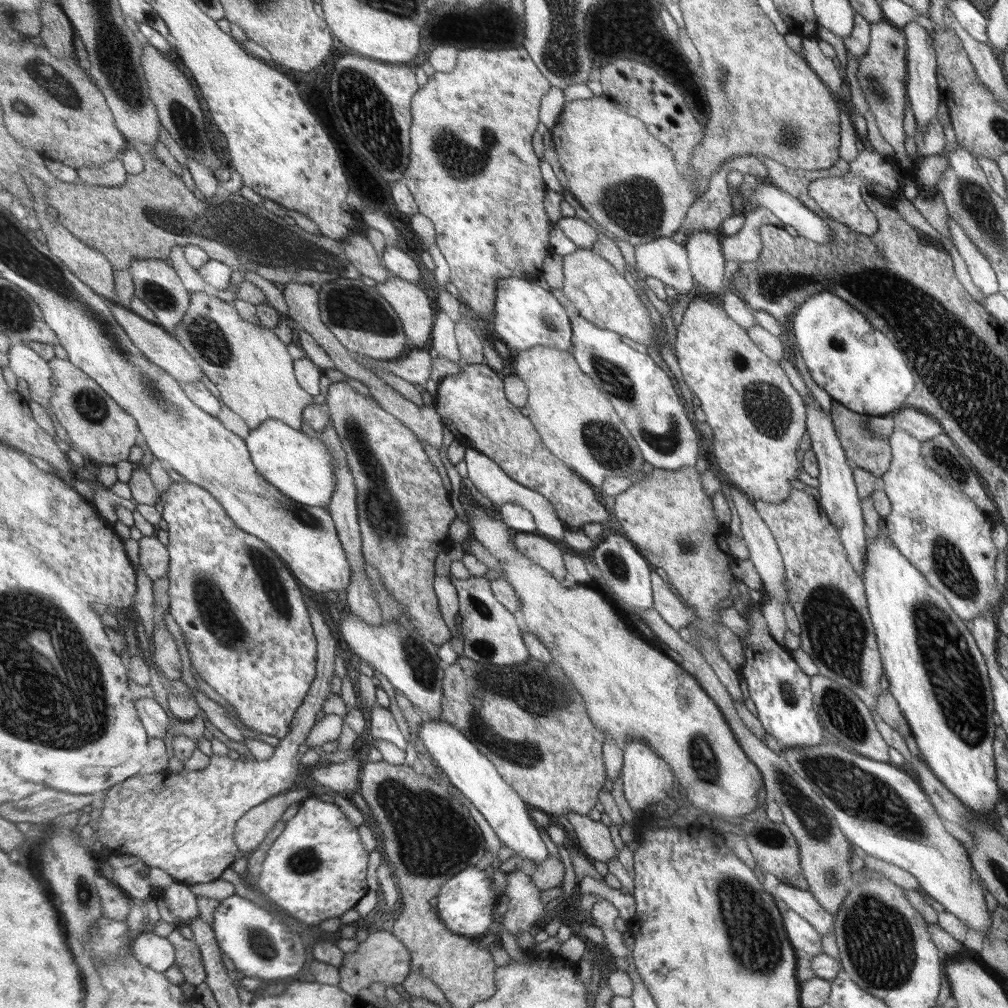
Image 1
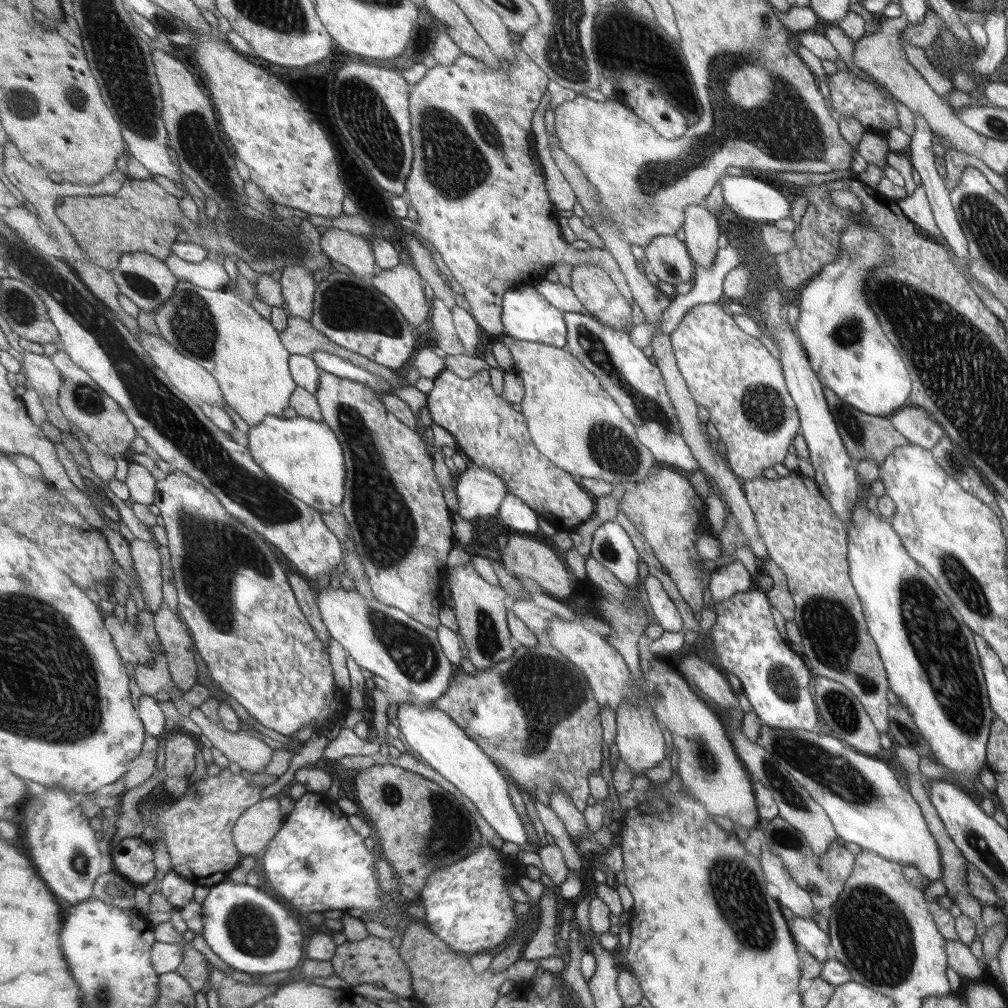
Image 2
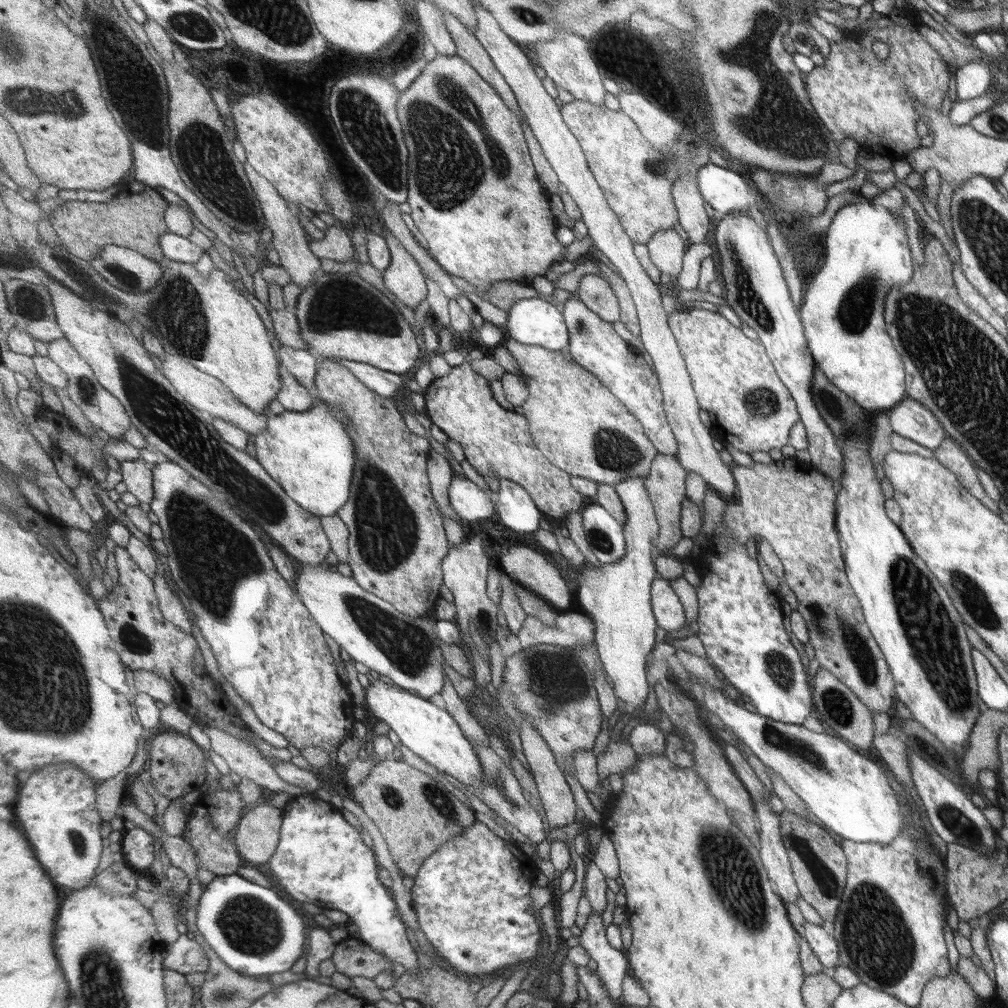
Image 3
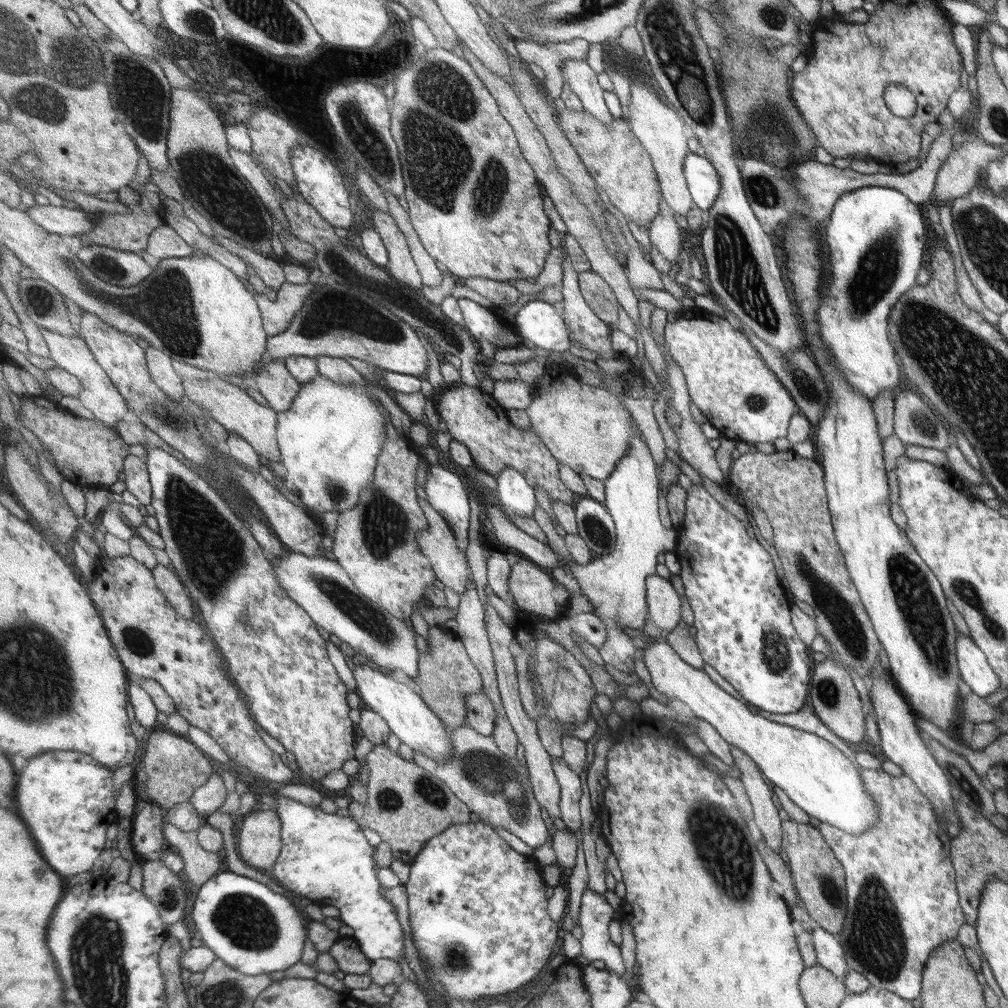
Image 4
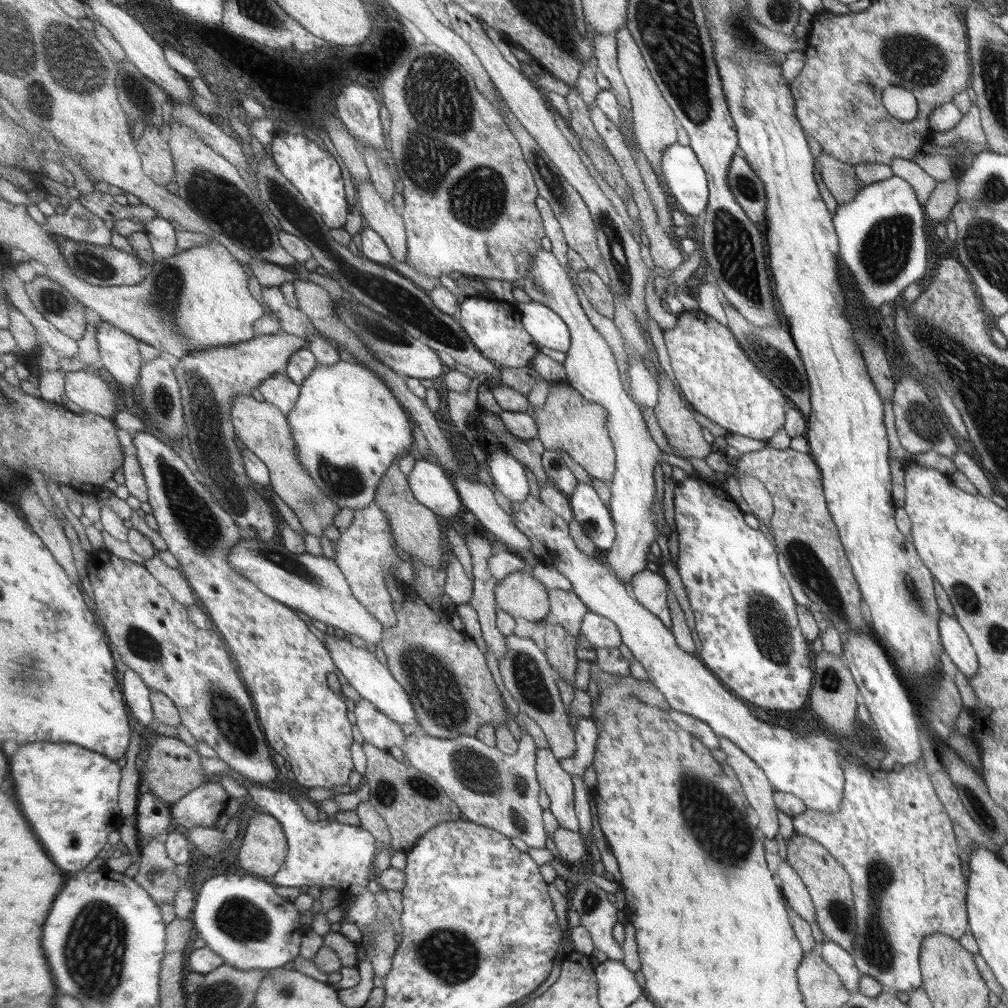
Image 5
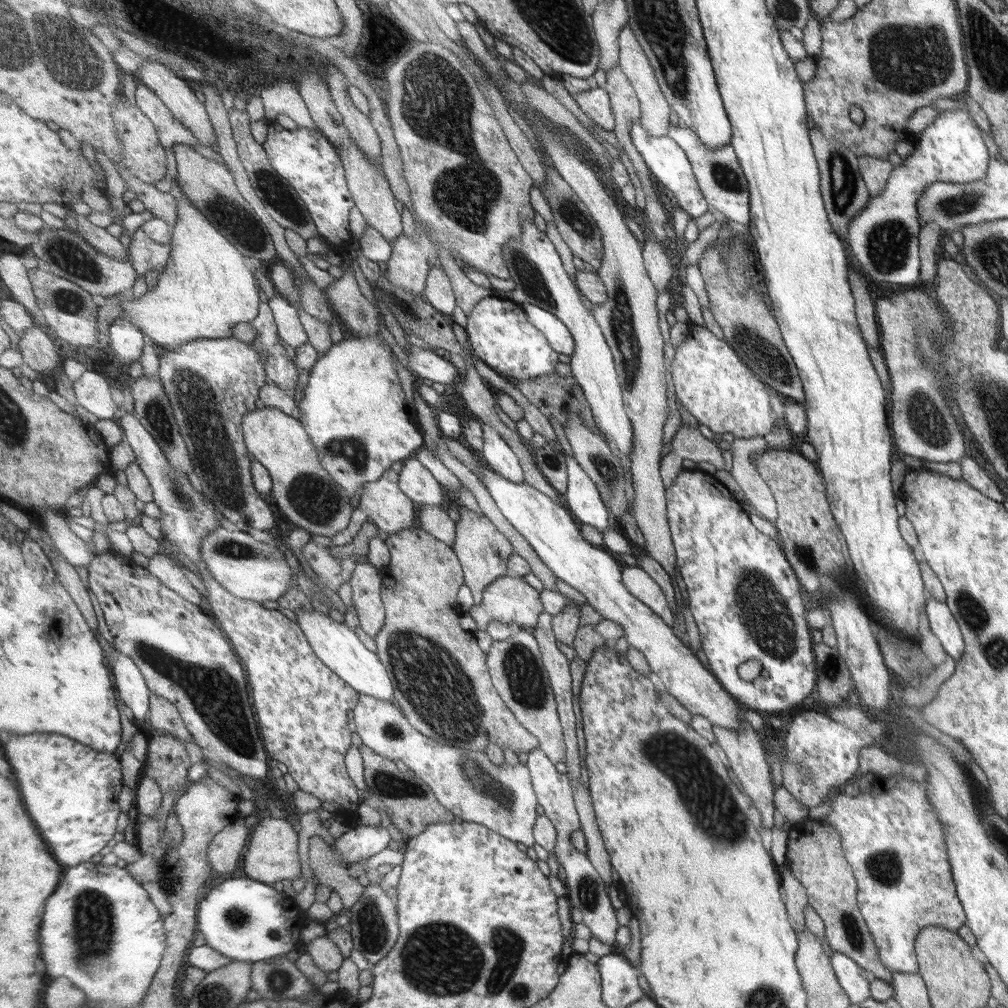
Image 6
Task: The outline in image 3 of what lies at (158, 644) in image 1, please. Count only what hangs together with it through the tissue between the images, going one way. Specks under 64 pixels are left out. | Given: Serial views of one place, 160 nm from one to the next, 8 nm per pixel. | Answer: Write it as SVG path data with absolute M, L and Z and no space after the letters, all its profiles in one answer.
M155 574L153 586L155 586L155 594L159 598L159 608L161 612L173 623L179 625L183 632L191 634L191 618L187 614L187 608L183 606L183 602L179 600L179 596L173 592L171 588L172 582L167 582L167 578L163 578L161 574Z

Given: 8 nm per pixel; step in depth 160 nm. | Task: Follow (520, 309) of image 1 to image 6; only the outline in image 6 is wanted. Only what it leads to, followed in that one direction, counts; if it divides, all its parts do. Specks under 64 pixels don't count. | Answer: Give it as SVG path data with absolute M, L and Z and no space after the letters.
M524 304L522 307L528 314L529 320L547 336L550 345L557 352L569 357L575 354L576 340L570 328L558 316L555 316L555 313L539 308L535 304Z

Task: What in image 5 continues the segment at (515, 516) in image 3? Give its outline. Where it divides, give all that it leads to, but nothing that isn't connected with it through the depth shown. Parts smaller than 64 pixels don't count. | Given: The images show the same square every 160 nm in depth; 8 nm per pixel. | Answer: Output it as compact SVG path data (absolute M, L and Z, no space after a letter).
M505 449L487 454L487 462L489 474L500 492L511 501L525 502L529 496L525 465Z

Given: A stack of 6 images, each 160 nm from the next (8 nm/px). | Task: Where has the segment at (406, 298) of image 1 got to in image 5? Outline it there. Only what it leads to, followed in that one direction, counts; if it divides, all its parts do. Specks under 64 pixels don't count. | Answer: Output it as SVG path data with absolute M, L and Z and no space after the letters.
M369 179L356 185L358 209L364 225L375 230L388 244L394 261L408 262L408 237L406 222L397 206L379 194L374 182Z

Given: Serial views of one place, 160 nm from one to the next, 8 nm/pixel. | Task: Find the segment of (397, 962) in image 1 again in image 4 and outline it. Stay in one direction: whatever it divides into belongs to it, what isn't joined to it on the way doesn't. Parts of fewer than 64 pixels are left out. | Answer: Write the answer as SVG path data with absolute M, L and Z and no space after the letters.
M343 936L331 948L330 953L337 959L340 970L347 974L368 974L372 961L362 951L359 941L353 936Z

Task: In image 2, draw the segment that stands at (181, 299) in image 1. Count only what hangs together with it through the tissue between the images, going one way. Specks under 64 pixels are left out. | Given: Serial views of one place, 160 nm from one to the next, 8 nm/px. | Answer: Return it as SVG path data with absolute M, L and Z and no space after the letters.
M126 252L119 261L119 266L110 270L118 284L120 292L125 293L140 306L151 314L155 314L174 295L174 290L179 282L178 277L168 267L166 261L159 260L148 252Z

